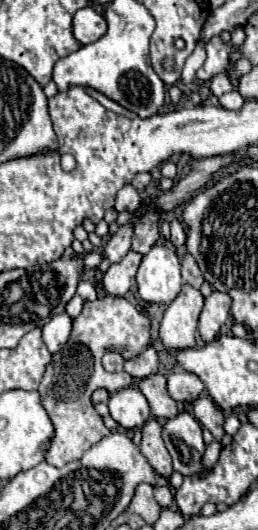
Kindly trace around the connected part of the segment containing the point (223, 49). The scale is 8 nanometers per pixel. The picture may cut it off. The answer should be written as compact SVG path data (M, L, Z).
M228 31L214 36L214 38L206 44L208 58L206 58L204 66L196 72L196 78L202 80L202 82L206 82L206 80L210 80L212 76L223 73L226 74L228 78L232 80L232 84L236 86L238 78L230 76L226 72L226 66L228 66L228 62L230 62L230 52L233 52L234 49L235 48L230 45L230 35Z

